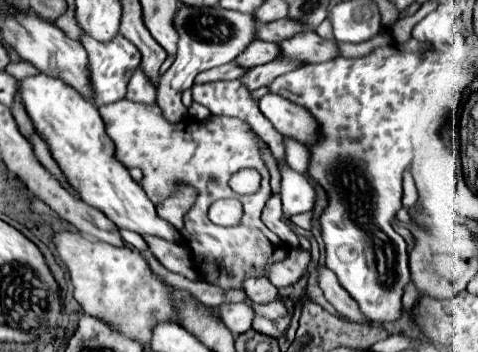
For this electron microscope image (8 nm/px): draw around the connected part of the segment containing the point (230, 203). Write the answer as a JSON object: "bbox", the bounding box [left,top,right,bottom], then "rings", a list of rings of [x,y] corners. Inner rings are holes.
{"bbox":[209,200,241,226],"rings":[[[217,200],[209,208],[209,220],[219,226],[235,226],[241,220],[241,204],[237,200]]]}

